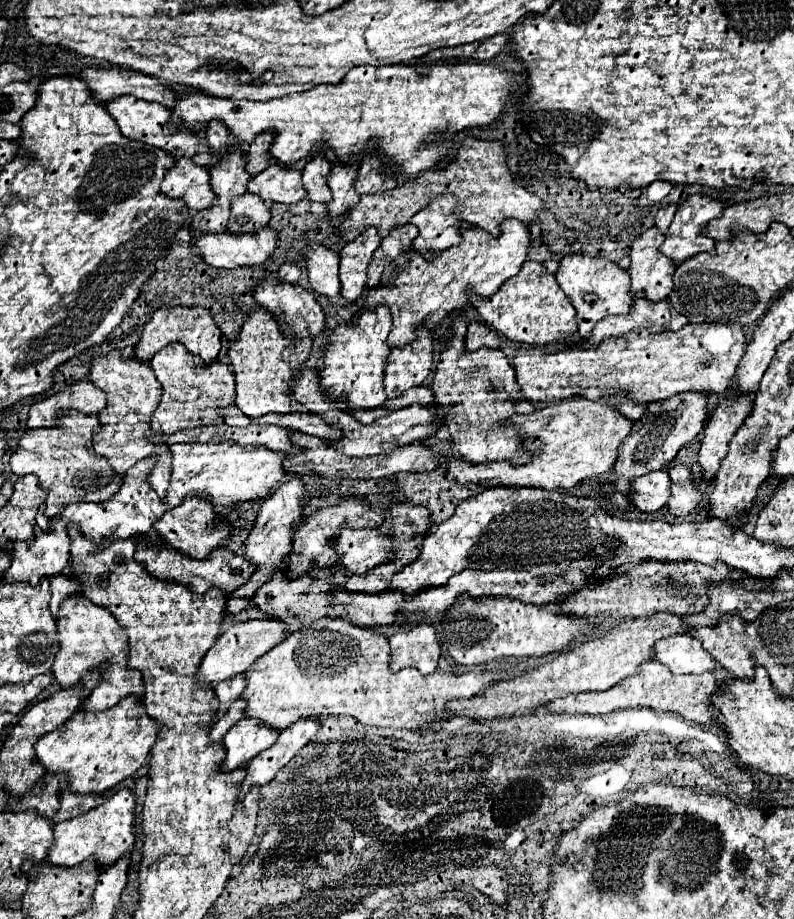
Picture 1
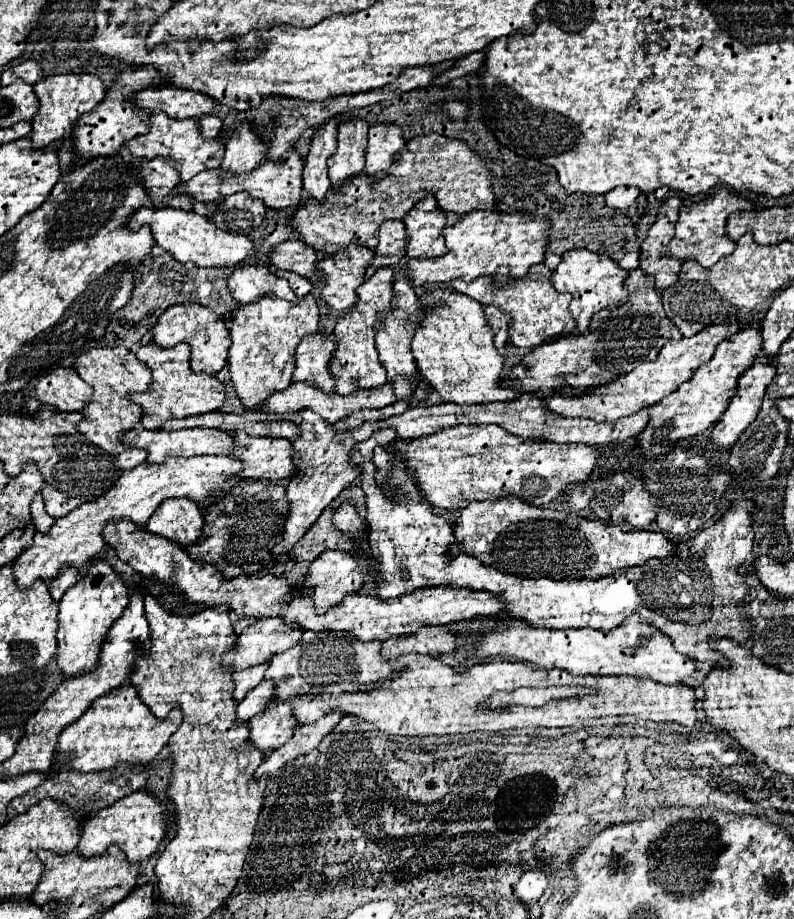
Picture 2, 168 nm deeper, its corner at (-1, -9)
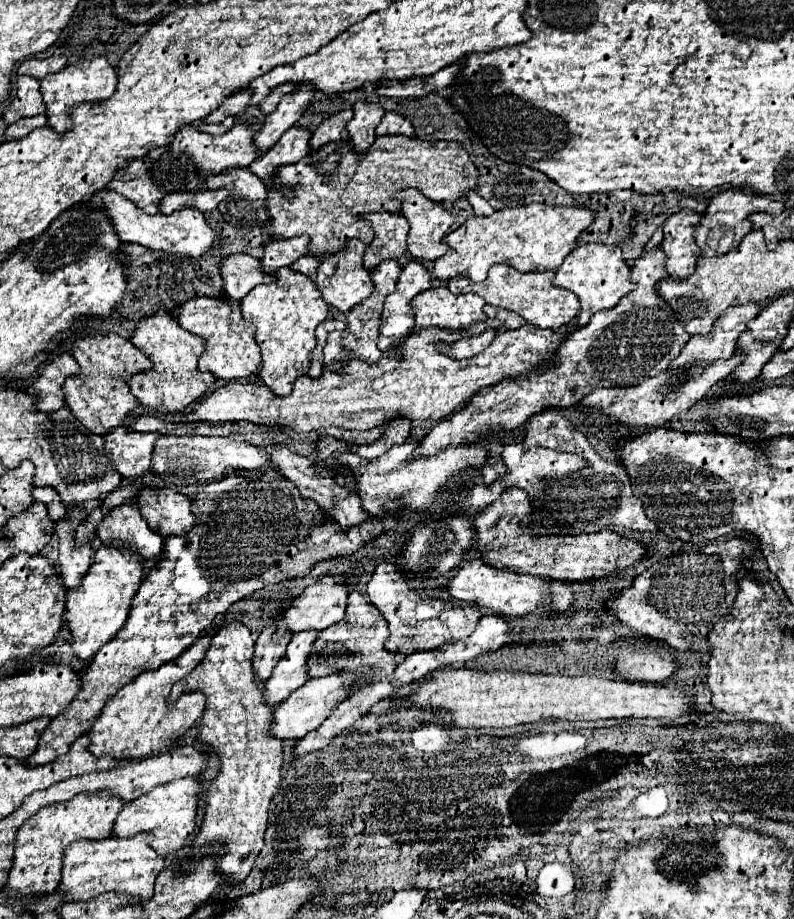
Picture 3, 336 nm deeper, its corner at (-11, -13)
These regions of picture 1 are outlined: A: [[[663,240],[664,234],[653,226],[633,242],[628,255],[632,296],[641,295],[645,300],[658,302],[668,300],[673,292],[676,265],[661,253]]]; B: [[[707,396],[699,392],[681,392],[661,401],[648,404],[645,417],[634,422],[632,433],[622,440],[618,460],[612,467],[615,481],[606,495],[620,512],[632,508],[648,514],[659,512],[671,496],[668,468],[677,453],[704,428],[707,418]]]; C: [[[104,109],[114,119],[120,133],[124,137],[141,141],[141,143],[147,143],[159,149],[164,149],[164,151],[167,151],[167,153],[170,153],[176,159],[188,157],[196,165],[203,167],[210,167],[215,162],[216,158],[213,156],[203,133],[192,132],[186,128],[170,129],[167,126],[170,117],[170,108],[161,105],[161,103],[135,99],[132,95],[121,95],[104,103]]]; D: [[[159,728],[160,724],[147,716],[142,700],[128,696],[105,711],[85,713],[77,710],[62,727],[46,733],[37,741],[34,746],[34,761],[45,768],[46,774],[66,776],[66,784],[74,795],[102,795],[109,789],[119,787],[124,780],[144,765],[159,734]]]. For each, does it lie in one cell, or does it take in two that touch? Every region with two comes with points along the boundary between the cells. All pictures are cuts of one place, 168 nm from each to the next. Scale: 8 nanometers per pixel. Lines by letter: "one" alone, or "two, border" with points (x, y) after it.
A: one
B: two, border (667, 470), (660, 469), (646, 472), (638, 475), (630, 483), (630, 500), (634, 507)
C: one
D: one

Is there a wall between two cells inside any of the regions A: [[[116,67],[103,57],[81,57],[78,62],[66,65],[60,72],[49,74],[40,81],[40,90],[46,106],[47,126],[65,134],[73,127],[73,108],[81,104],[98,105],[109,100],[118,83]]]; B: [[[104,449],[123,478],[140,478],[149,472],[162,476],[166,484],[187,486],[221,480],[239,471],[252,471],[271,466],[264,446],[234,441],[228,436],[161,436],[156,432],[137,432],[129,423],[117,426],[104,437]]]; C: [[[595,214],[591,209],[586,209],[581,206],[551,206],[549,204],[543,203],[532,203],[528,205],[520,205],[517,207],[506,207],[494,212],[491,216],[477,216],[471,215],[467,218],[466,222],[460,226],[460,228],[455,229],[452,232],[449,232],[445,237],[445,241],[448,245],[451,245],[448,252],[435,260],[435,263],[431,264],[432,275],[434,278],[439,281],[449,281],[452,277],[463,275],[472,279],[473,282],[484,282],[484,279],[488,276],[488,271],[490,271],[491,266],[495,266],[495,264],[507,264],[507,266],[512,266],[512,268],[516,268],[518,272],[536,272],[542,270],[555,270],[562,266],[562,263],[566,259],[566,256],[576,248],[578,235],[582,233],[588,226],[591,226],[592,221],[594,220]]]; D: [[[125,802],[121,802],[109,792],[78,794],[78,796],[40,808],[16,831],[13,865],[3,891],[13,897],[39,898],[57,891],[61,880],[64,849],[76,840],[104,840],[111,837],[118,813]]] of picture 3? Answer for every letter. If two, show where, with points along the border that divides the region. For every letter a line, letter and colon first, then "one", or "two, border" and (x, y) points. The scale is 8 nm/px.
A: one
B: two, border (161, 436), (154, 444), (150, 469), (152, 472)
C: one
D: one

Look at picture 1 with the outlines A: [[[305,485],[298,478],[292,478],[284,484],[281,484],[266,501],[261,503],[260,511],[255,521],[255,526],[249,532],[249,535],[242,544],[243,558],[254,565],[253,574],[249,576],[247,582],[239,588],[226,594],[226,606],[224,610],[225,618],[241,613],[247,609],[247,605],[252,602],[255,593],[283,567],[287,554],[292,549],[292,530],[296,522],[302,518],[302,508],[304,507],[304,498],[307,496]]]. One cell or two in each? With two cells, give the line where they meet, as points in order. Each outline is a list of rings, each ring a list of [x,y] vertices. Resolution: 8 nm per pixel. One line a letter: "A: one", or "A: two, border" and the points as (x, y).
A: one

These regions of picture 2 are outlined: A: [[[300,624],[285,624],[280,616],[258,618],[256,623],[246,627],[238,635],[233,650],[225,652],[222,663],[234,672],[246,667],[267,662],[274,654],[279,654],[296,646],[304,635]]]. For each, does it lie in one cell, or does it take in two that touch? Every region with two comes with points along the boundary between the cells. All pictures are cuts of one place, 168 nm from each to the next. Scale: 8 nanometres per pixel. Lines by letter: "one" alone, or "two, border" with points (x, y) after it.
A: one

